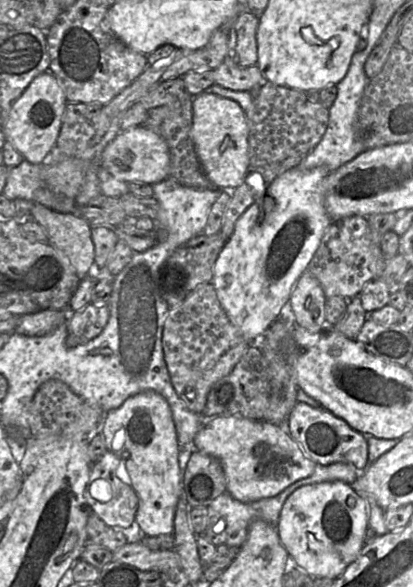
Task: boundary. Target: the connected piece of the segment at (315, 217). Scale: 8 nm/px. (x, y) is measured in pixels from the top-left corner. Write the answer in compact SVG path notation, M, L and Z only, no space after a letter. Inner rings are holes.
M324 167L288 169L268 186L264 197L253 203L237 220L214 265L212 283L218 300L231 323L250 345L262 344L270 326L281 316L291 292L309 264L332 220L324 202L324 182L329 171Z

